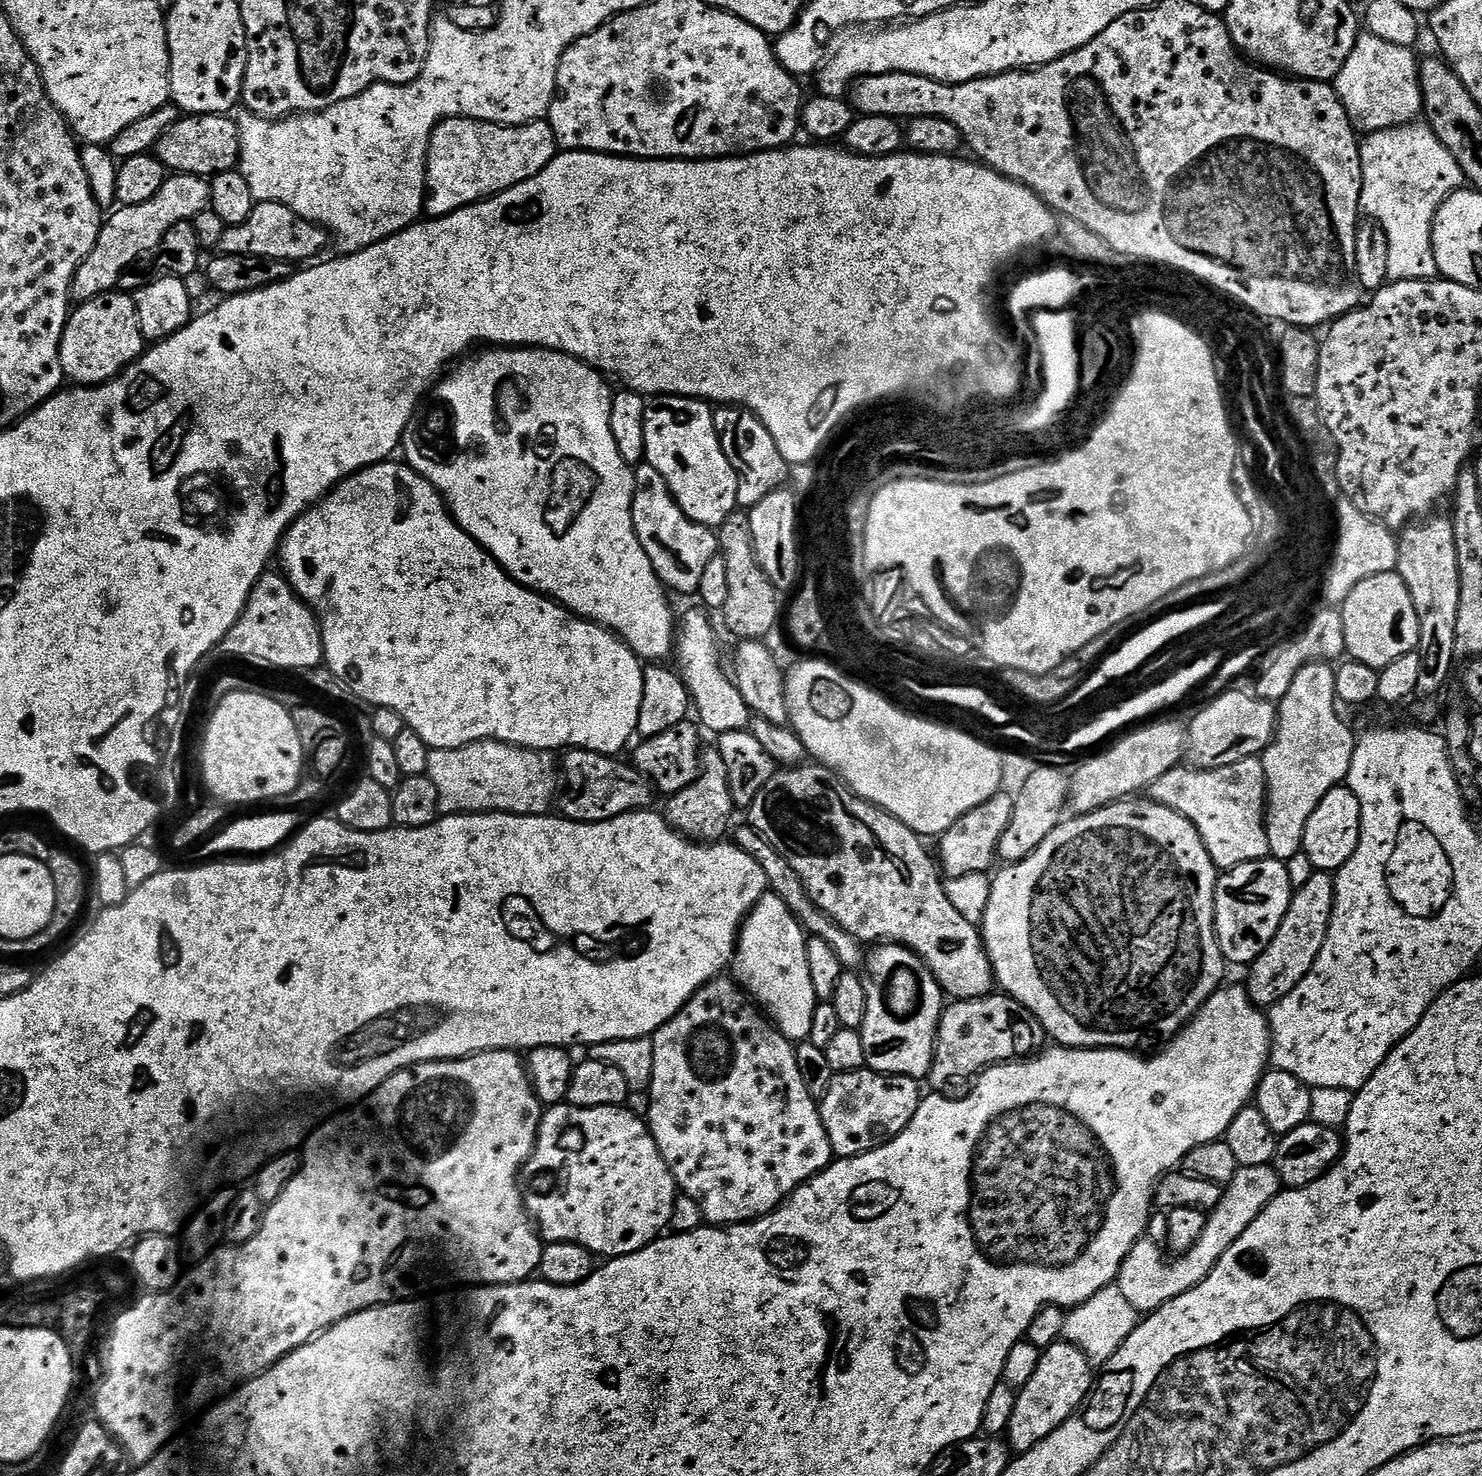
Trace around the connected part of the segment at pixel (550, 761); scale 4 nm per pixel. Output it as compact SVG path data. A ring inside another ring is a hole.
M479 740L461 748L434 748L427 776L438 786L440 811L444 814L505 812L519 816L546 816L558 800L558 760L551 752L535 752L504 744L501 740Z

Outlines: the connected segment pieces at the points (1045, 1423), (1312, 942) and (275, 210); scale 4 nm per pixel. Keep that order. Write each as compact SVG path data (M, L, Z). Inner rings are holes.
M1063 1338L1041 1351L1038 1370L1034 1370L1030 1382L1017 1391L1014 1414L1010 1414L1006 1440L1013 1453L1028 1452L1083 1409L1094 1387L1092 1369L1094 1364L1083 1350Z
M1315 871L1304 886L1293 891L1278 934L1274 934L1270 946L1266 946L1264 953L1247 969L1248 997L1257 1008L1268 1010L1273 1004L1279 1004L1302 978L1306 978L1306 974L1310 974L1310 966L1314 966L1318 954L1322 954L1322 942L1326 942L1335 901L1336 881L1331 872Z
M262 200L252 208L250 218L246 222L225 227L219 251L225 256L253 256L267 260L282 260L293 266L301 262L312 262L316 256L330 244L328 229L294 214L286 206L278 202ZM316 256L316 257L315 257ZM299 260L304 260L300 261Z

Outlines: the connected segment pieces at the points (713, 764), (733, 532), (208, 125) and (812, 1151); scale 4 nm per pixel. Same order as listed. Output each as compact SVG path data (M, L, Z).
M705 751L698 778L693 784L686 786L686 790L667 797L666 803L668 805L662 808L662 815L674 831L681 832L689 840L697 842L723 841L729 835L728 823L732 820L732 812L737 811L737 806L730 794L726 762L722 762L719 751Z
M737 510L718 530L718 552L726 562L726 582L730 586L730 594L726 594L726 606L722 610L724 624L737 637L737 641L763 641L782 620L781 597L776 587L766 578L762 566L756 557L754 542L748 525L748 512Z
M181 115L162 138L158 138L154 155L164 163L169 173L182 176L211 178L233 171L240 162L240 126L231 115Z
M717 978L711 980L704 988L699 988L687 1006L656 1031L656 1035L651 1037L651 1042L654 1046L654 1074L650 1089L652 1104L646 1113L648 1130L656 1140L662 1158L670 1166L679 1191L694 1198L694 1202L702 1206L702 1214L709 1225L748 1224L752 1220L760 1220L779 1208L799 1184L805 1184L811 1176L815 1176L832 1163L832 1144L828 1140L824 1123L820 1120L817 1101L808 1093L806 1082L798 1070L796 1048L761 1015L757 1005L745 995L735 979Z

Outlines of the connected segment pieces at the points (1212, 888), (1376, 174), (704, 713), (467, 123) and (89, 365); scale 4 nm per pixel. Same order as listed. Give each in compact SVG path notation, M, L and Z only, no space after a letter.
M1125 798L1095 812L1073 815L1056 825L1050 834L1022 862L1001 867L994 879L1000 888L990 890L990 902L984 911L982 935L984 948L996 974L996 983L1023 1008L1029 1008L1040 1019L1045 1033L1057 1045L1066 1048L1122 1048L1132 1050L1139 1040L1157 1032L1171 1038L1196 1015L1196 1011L1221 987L1226 961L1216 937L1216 882L1218 869L1206 850L1198 830L1187 818L1156 803L1151 798Z
M1416 126L1388 128L1384 132L1371 133L1360 146L1360 161L1364 171L1360 206L1363 215L1380 224L1386 234L1386 242L1390 244L1388 279L1392 282L1437 279L1436 259L1432 245L1432 227L1436 221L1436 211L1440 209L1446 197L1463 189L1466 184L1462 166L1454 162L1454 154L1450 154L1450 150L1442 146L1442 142L1431 130L1424 132L1419 132Z
M703 609L690 610L685 616L681 617L678 631L677 642L674 646L675 659L677 669L684 680L684 684L688 688L688 692L693 699L693 705L701 727L705 731L712 731L713 735L719 736L722 733L745 731L751 725L752 711L749 705L742 698L742 694L737 690L735 681L722 670L722 662L720 660L720 648L716 638L716 632L708 618L709 613Z
M459 116L453 120L443 120L432 132L428 147L426 166L426 186L424 210L429 217L449 216L471 204L479 204L500 192L510 190L522 182L538 175L554 157L558 155L558 145L554 130L547 119L536 120L532 124L491 124L485 120L466 120Z
M113 290L71 309L60 343L60 361L65 377L73 385L99 386L116 379L145 351L135 299L123 290Z

